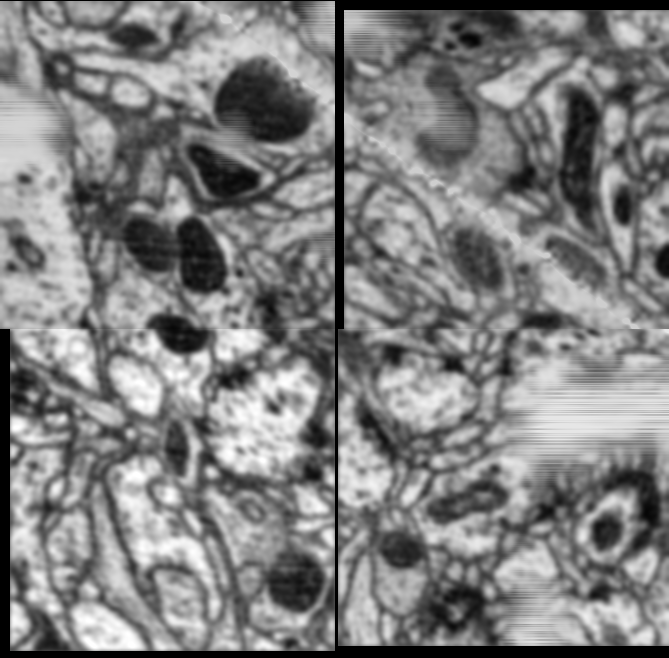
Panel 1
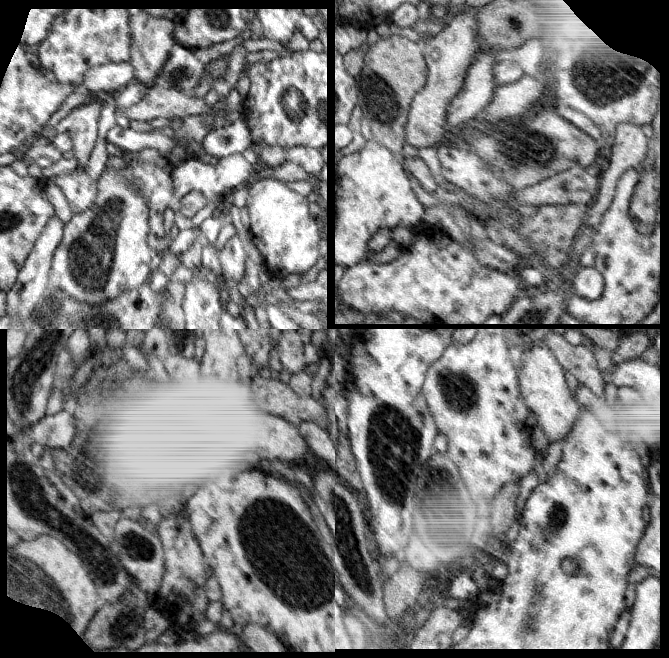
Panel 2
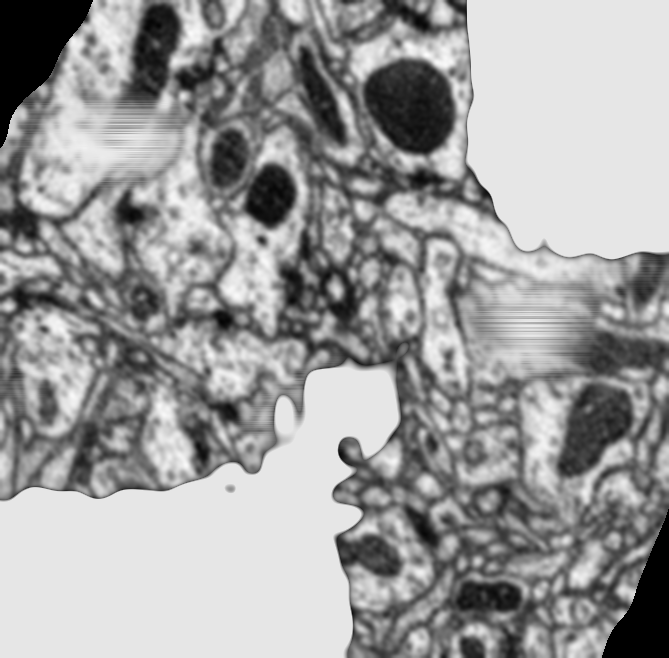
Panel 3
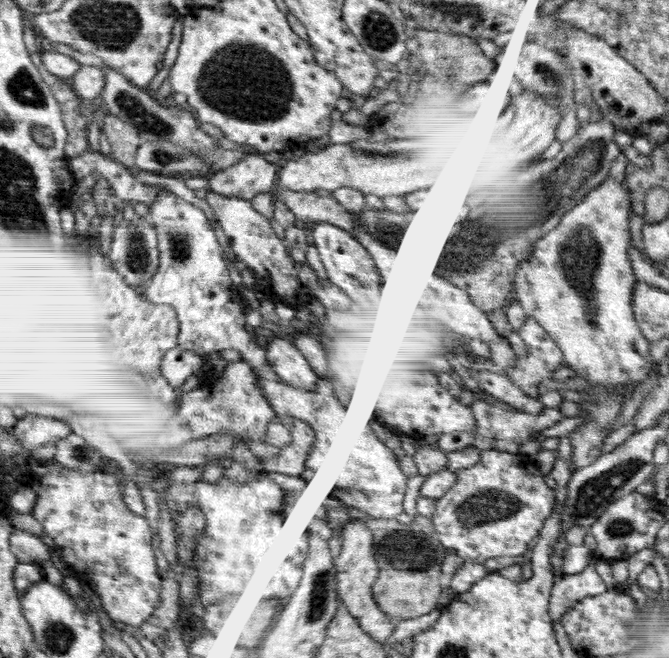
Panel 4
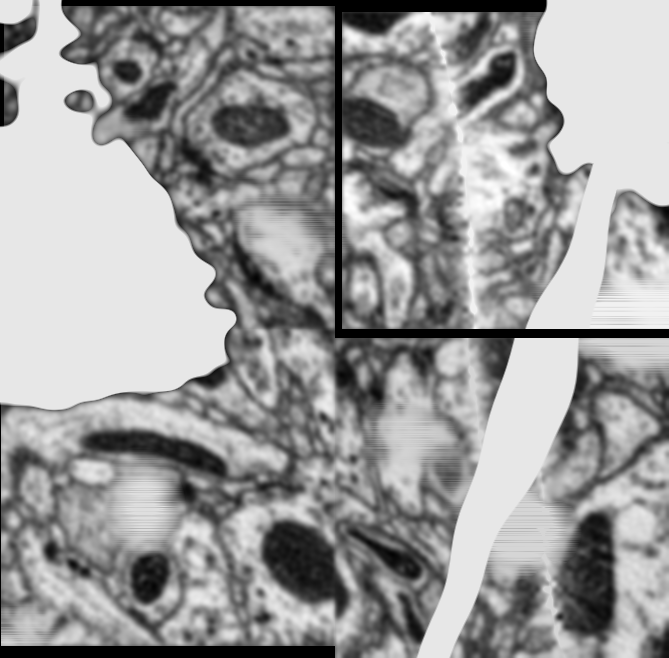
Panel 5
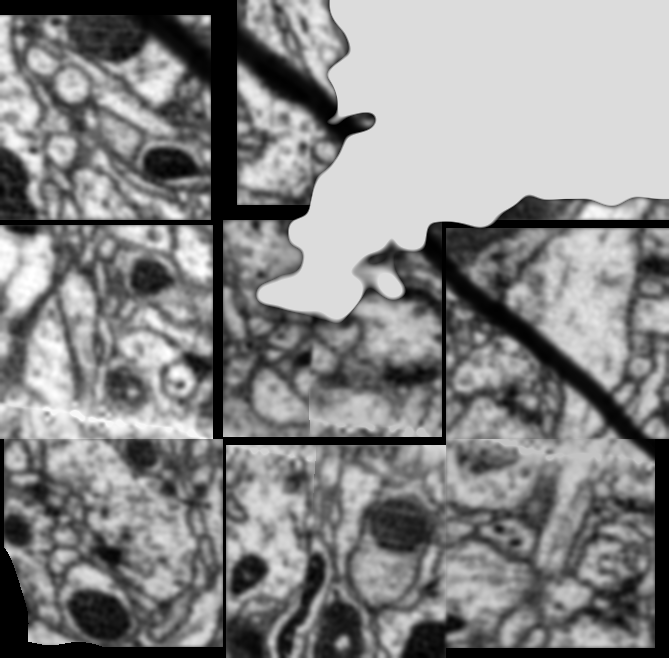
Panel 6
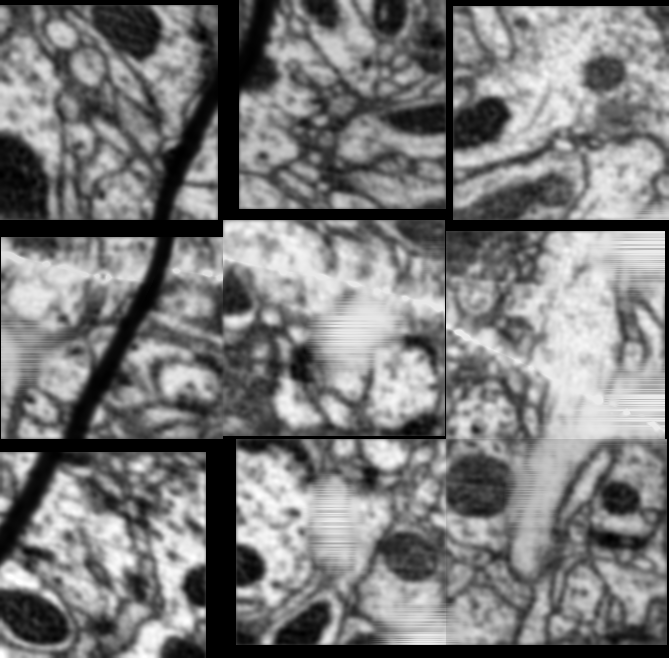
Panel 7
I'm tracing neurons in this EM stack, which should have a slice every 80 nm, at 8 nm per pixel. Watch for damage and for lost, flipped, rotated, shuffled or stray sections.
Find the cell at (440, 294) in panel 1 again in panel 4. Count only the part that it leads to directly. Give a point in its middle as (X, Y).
(347, 263)

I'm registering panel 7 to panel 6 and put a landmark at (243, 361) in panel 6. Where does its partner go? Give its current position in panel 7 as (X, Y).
(263, 352)

